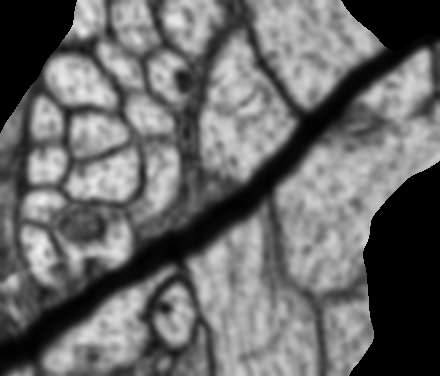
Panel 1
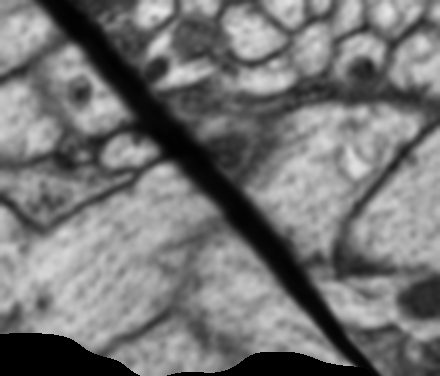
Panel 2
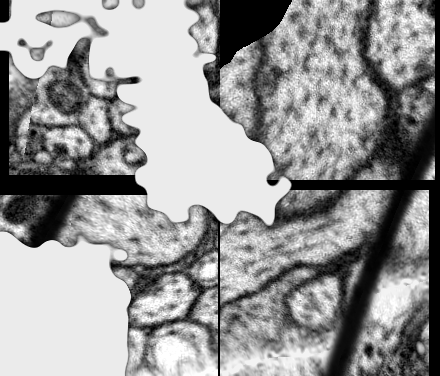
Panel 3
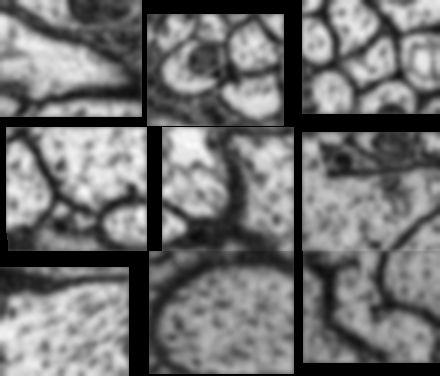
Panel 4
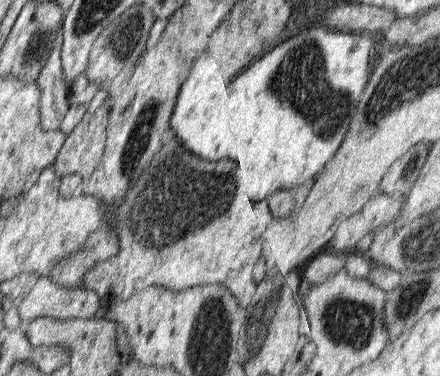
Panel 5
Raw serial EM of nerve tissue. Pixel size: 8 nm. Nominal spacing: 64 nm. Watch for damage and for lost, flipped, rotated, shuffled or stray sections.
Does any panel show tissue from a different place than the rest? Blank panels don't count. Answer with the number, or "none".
5

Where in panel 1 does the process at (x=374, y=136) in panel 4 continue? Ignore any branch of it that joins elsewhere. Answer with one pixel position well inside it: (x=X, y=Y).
(x=172, y=78)

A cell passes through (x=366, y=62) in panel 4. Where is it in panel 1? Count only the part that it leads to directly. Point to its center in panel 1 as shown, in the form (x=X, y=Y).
(x=124, y=67)

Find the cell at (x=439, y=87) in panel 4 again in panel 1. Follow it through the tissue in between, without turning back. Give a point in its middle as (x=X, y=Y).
(x=132, y=21)

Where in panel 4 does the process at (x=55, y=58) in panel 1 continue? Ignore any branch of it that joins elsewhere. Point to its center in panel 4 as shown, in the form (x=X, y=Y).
(x=356, y=24)

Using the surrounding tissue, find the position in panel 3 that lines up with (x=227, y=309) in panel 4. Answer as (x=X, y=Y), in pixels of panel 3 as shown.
(x=318, y=155)

